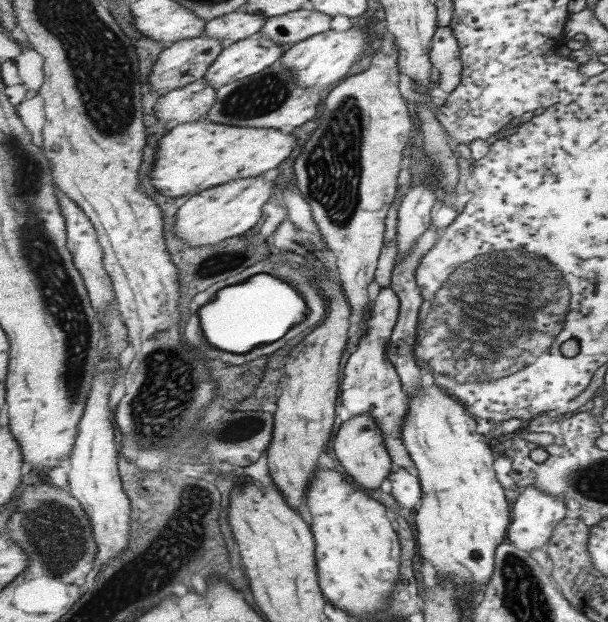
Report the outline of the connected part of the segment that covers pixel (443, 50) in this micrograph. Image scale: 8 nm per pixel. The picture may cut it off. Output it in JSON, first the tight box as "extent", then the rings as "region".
{"extent":[429,26,464,95],"region":[[[449,26],[437,28],[429,58],[439,74],[437,87],[449,95],[462,84],[464,67],[461,57],[461,46],[452,29]]]}

